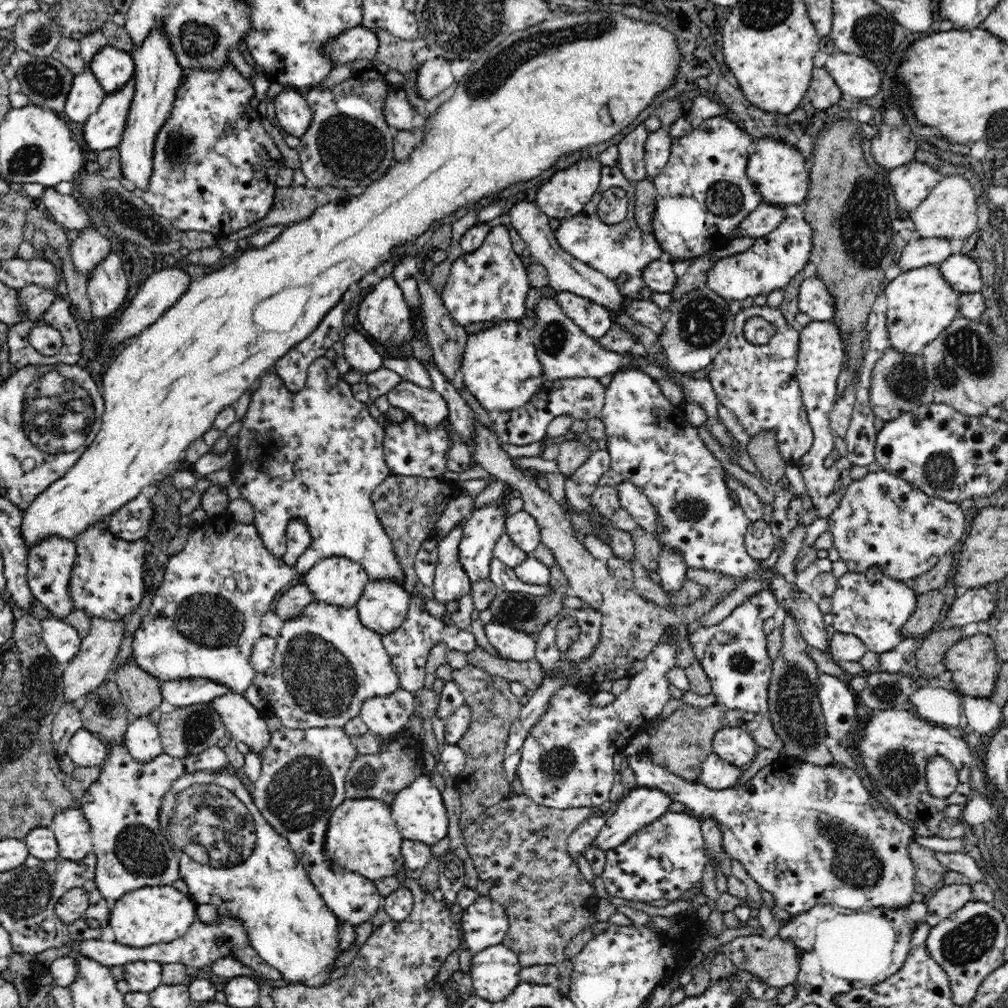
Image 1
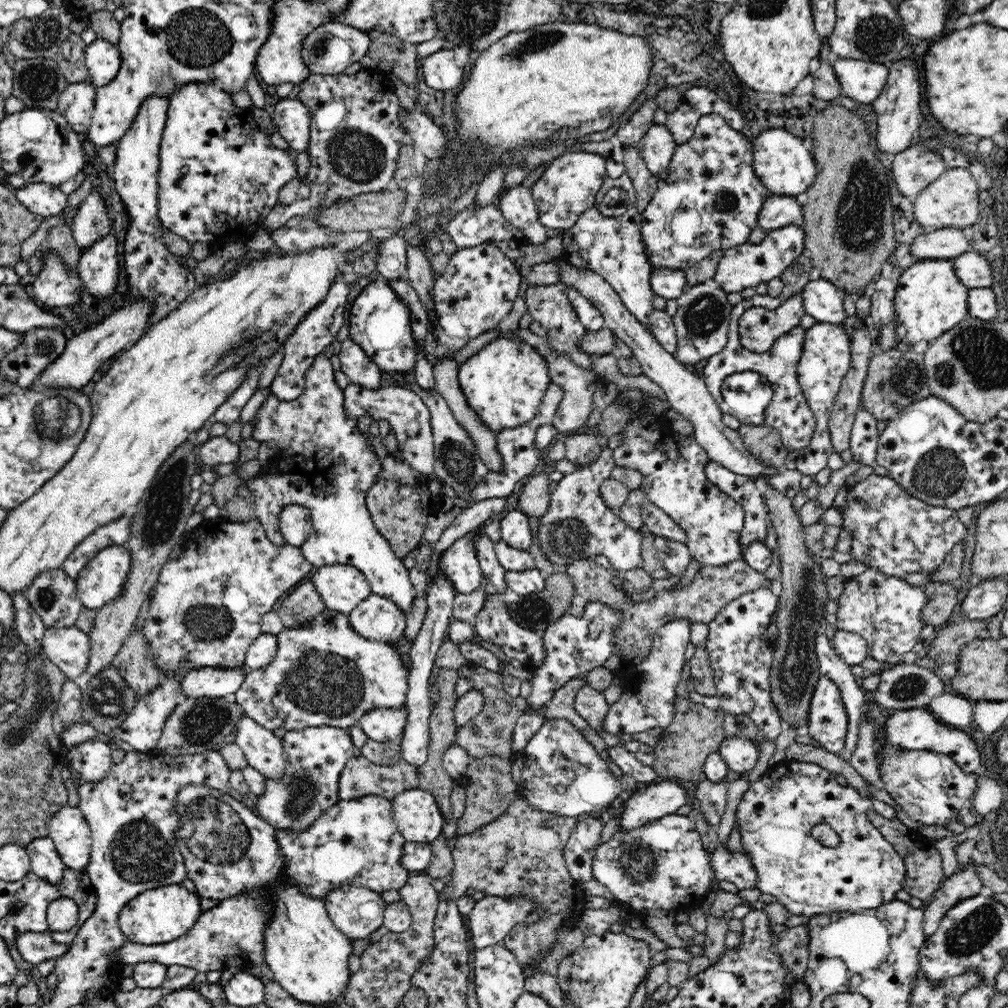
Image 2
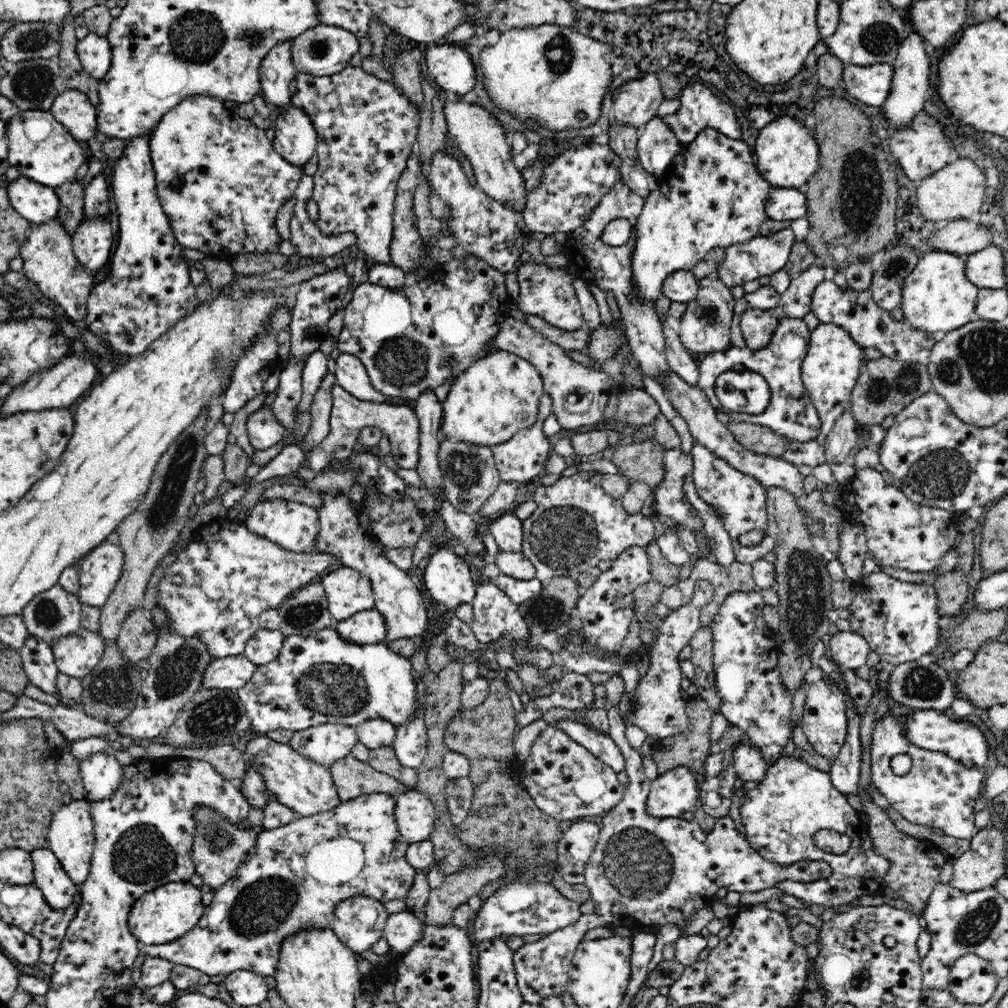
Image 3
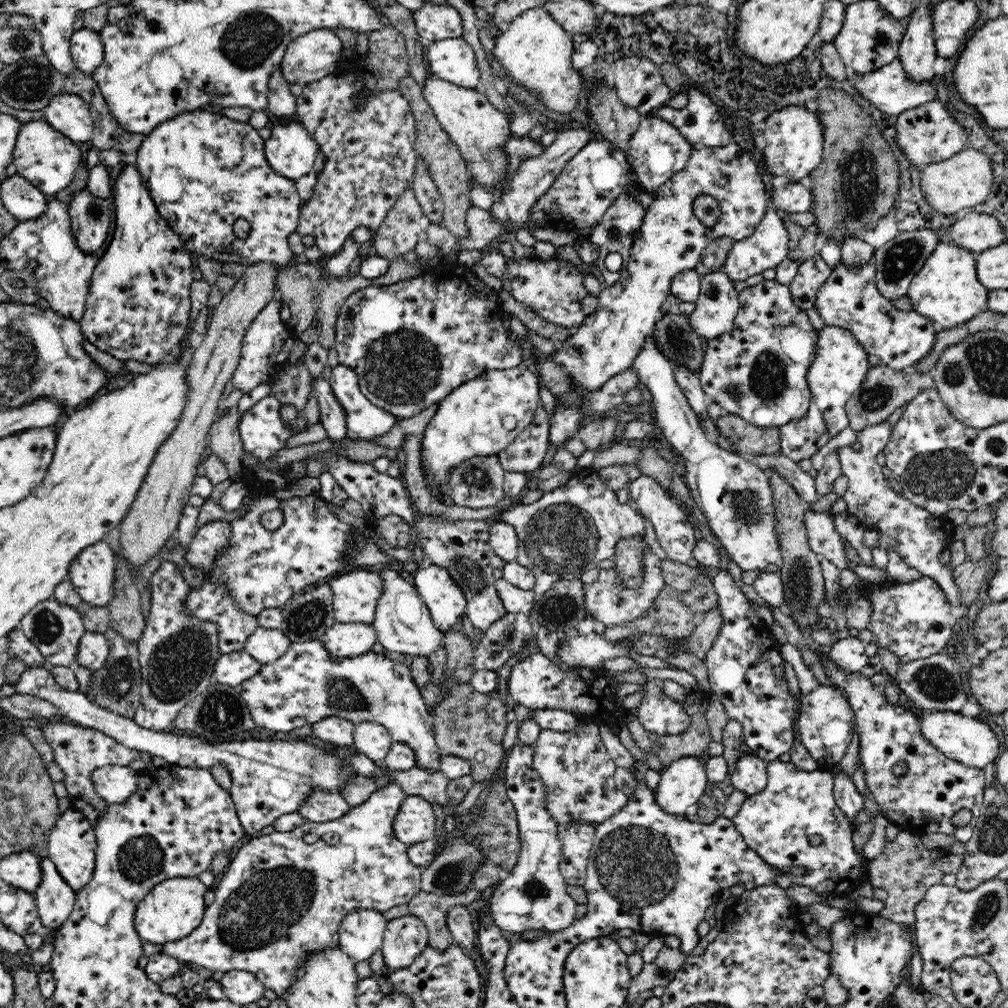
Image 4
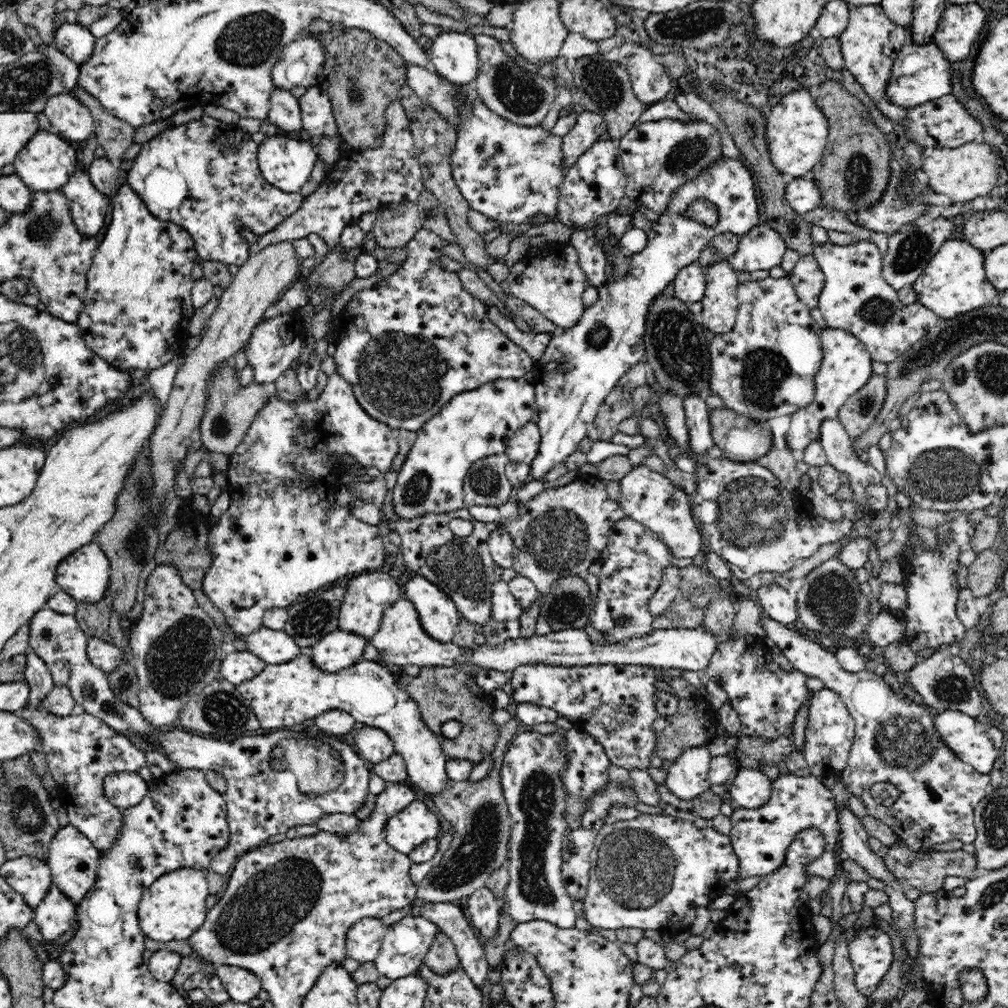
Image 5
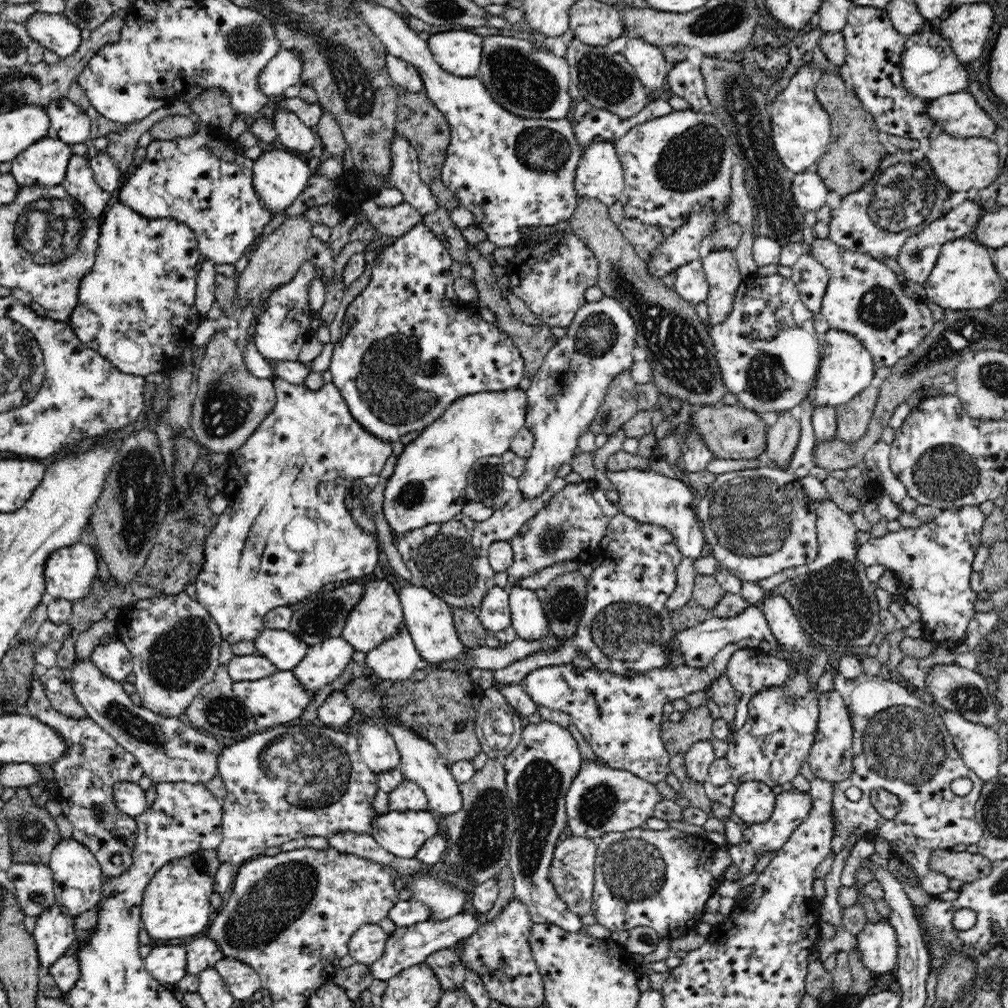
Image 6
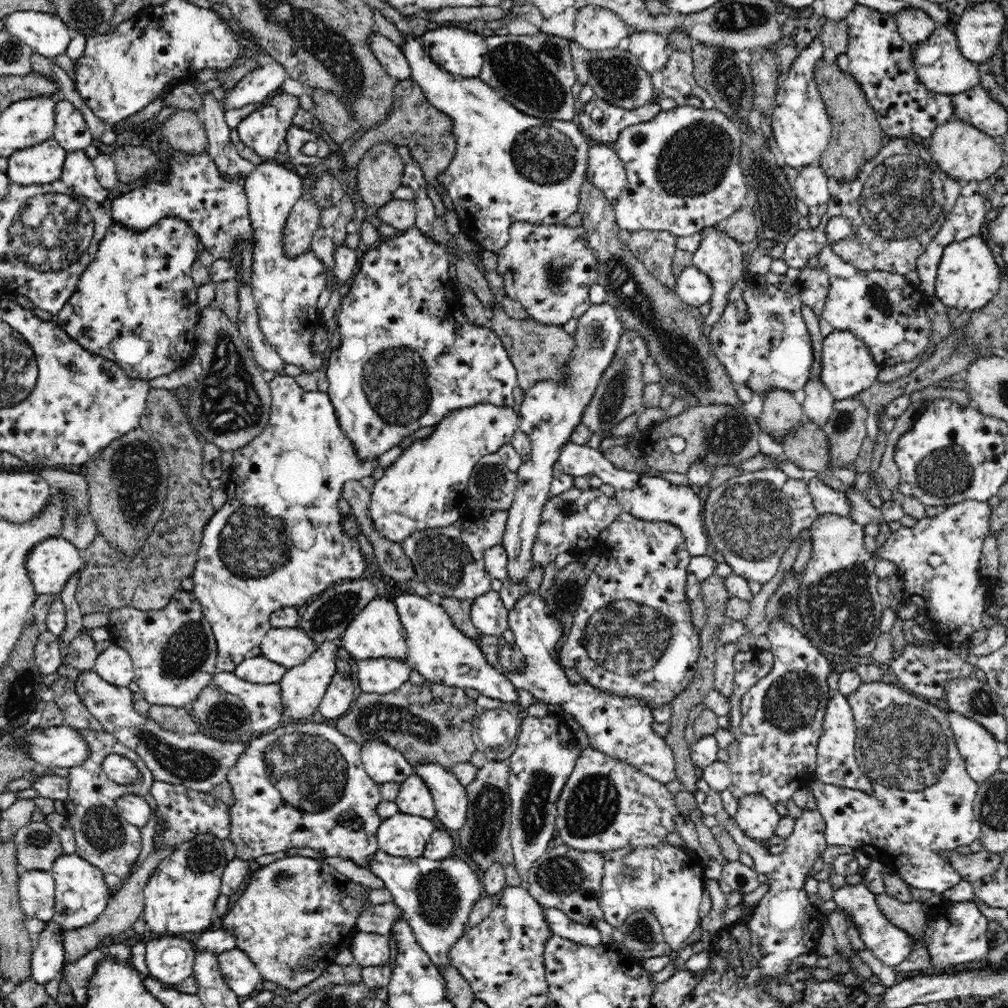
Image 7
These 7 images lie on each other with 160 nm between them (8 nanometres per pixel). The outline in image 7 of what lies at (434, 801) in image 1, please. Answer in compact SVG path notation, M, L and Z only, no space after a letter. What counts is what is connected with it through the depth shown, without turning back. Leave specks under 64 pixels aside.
M400 811L380 823L377 830L379 850L392 857L420 858L436 829L432 820Z

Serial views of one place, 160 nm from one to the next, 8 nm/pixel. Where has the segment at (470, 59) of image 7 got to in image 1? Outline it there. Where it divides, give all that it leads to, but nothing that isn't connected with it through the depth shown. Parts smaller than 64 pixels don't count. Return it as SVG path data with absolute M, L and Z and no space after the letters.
M442 57L429 58L421 64L417 82L418 92L422 98L429 101L454 84L450 65L451 61Z

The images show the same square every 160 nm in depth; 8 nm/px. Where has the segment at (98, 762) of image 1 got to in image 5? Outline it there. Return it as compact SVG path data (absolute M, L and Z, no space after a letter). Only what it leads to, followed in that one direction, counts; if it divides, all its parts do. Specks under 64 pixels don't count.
M120 771L105 778L104 792L119 809L132 808L146 796L146 781L138 773Z

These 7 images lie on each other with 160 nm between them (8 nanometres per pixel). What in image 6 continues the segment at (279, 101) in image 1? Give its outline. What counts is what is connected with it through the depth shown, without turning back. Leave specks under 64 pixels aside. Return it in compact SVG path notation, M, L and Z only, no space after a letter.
M282 147L262 153L260 158L253 162L252 187L262 207L268 209L272 217L284 212L296 200L296 197L302 194L310 178L315 174L311 165L312 163L301 160L299 156Z

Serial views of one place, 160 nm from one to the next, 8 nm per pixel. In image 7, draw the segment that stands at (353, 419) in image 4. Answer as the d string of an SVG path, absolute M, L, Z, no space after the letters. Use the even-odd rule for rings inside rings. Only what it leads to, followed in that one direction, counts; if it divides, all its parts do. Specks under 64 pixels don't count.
M279 374L269 383L272 408L269 414L269 421L266 428L254 437L246 446L231 451L233 456L233 463L229 468L229 480L224 486L227 491L228 498L222 505L220 510L217 510L214 515L208 520L208 524L203 528L202 540L197 552L197 561L195 569L191 575L194 582L194 595L201 605L201 610L205 621L209 624L214 633L214 637L217 643L217 662L216 668L218 671L235 672L235 668L244 660L247 660L248 656L251 656L251 650L256 647L262 646L262 640L264 640L266 633L273 627L270 625L270 616L280 608L292 606L300 607L304 604L311 602L314 596L320 595L326 591L331 584L335 584L339 580L360 579L364 571L366 570L366 564L364 558L360 553L360 546L356 539L348 539L346 535L342 535L340 528L340 520L342 520L342 511L338 509L338 500L342 497L342 486L348 480L360 480L364 476L370 476L376 466L378 466L378 460L360 461L354 453L354 447L350 443L350 439L344 435L340 425L338 425L338 419L334 414L334 405L328 397L327 391L320 392L318 390L312 392L305 391L300 387L292 376L286 376ZM296 524L310 524L310 530L306 530L306 526L302 528L296 528Z

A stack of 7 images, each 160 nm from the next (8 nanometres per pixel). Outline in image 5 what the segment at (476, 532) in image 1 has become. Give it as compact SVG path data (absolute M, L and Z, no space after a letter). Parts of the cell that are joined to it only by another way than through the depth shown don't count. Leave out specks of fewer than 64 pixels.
M418 575L408 580L404 588L404 598L414 606L426 635L440 644L453 643L462 618L453 600L433 582Z

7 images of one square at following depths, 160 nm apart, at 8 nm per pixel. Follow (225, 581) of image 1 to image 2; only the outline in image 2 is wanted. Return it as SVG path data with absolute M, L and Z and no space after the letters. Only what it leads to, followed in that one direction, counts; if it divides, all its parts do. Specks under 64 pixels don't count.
M257 518L234 524L221 523L220 519L202 522L192 530L186 550L162 567L153 589L154 600L148 608L148 618L141 629L161 672L170 672L188 664L196 669L245 666L248 648L263 633L260 627L262 616L273 611L283 594L308 577L312 566L300 548L286 543L282 546L274 544Z

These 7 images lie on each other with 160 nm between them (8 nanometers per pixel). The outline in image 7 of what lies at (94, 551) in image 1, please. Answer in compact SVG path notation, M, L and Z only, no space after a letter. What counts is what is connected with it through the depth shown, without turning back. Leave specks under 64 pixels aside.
M60 534L30 548L24 562L34 591L40 595L58 596L72 572L79 572L82 566L81 551Z

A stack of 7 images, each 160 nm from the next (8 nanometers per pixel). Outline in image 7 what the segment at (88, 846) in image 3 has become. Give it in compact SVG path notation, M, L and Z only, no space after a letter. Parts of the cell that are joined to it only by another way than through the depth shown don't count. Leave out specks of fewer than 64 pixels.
M76 854L63 855L51 870L55 880L53 920L60 929L69 931L92 924L100 916L111 898L102 871Z

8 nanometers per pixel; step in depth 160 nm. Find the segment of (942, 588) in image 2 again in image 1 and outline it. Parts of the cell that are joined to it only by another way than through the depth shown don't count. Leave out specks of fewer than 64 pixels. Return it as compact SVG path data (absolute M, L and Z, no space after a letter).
M930 590L917 594L918 604L910 620L902 627L906 637L923 637L934 628L934 624L940 621L940 614L945 603L950 603L952 592L947 590Z

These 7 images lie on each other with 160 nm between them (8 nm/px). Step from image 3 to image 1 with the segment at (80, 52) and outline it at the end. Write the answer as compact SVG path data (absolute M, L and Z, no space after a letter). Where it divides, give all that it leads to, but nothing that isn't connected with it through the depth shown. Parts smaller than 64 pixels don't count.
M108 44L94 54L89 62L89 69L107 93L122 88L134 73L130 54Z

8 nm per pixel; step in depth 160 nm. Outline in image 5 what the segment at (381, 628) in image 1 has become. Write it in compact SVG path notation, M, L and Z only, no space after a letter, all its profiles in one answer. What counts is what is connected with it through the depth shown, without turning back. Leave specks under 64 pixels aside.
M338 629L326 634L307 651L310 652L312 667L335 673L358 663L366 644L367 641L358 635Z

